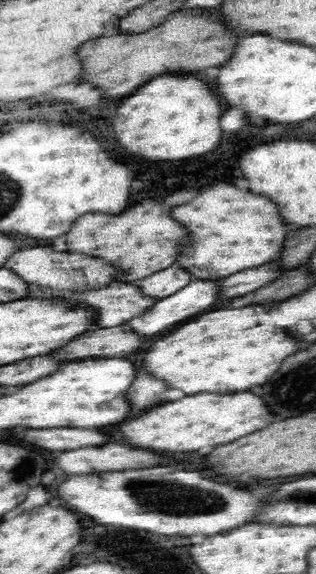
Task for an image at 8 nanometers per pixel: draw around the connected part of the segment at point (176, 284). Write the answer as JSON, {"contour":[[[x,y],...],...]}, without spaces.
{"contour":[[[176,263],[170,265],[164,271],[158,271],[150,277],[146,277],[140,285],[142,293],[150,295],[150,297],[170,297],[176,291],[180,291],[182,287],[186,287],[186,283],[190,283],[190,275],[186,275],[186,271],[182,271],[182,267],[178,267]]]}

